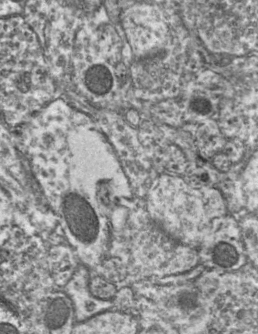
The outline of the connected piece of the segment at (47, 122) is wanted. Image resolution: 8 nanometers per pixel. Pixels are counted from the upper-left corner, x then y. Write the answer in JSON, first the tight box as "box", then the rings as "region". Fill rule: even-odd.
{"box":[23,97,137,272],"region":[[[55,97],[26,123],[29,127],[29,151],[27,158],[23,158],[23,168],[30,180],[34,174],[46,205],[61,224],[65,239],[56,233],[38,235],[51,245],[58,245],[59,241],[67,240],[67,245],[73,249],[80,263],[92,272],[106,257],[110,239],[113,237],[109,208],[102,204],[101,198],[108,197],[114,201],[128,201],[128,204],[134,204],[134,197],[137,196],[131,190],[115,150],[96,123],[85,113],[73,108],[65,98]]]}

